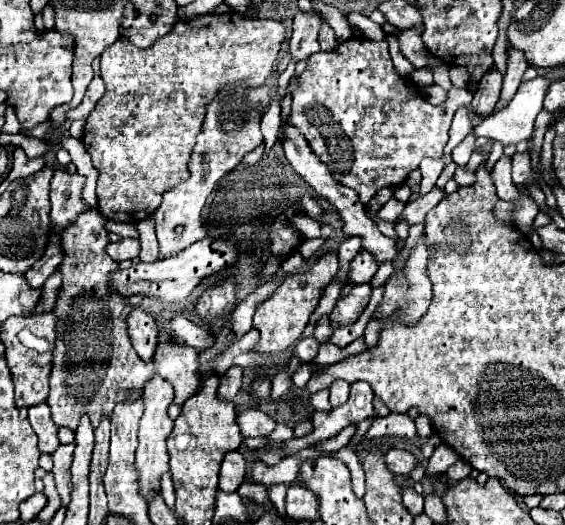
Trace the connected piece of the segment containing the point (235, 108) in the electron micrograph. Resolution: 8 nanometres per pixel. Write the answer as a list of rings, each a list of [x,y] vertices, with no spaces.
[[[266,85],[258,87],[256,91],[246,91],[246,87],[234,87],[232,91],[222,93],[220,99],[216,99],[212,105],[208,105],[204,131],[196,137],[196,149],[192,151],[190,157],[190,173],[192,173],[190,179],[180,183],[180,187],[172,191],[166,191],[162,205],[152,215],[152,219],[156,221],[160,257],[178,255],[188,245],[206,237],[200,211],[208,195],[214,191],[222,175],[232,171],[248,151],[252,151],[262,143],[260,117],[254,111],[256,103],[264,103],[264,107],[268,107],[270,93]]]

